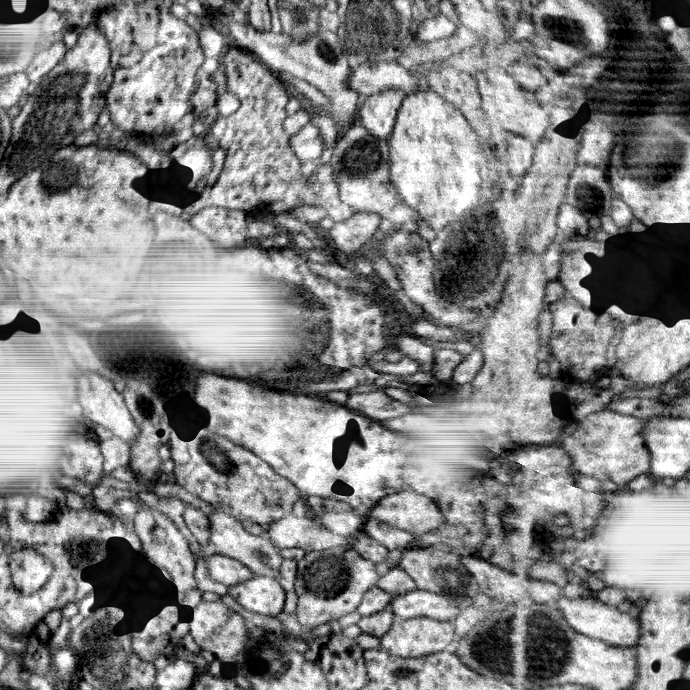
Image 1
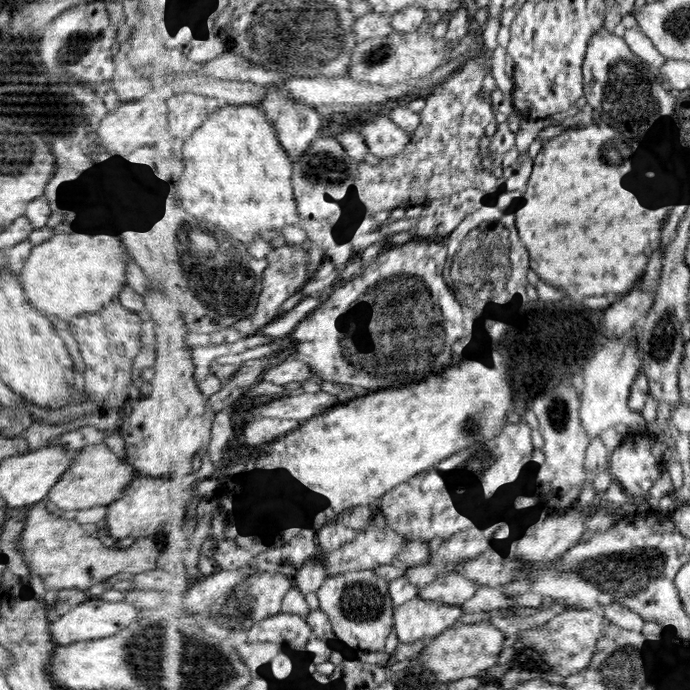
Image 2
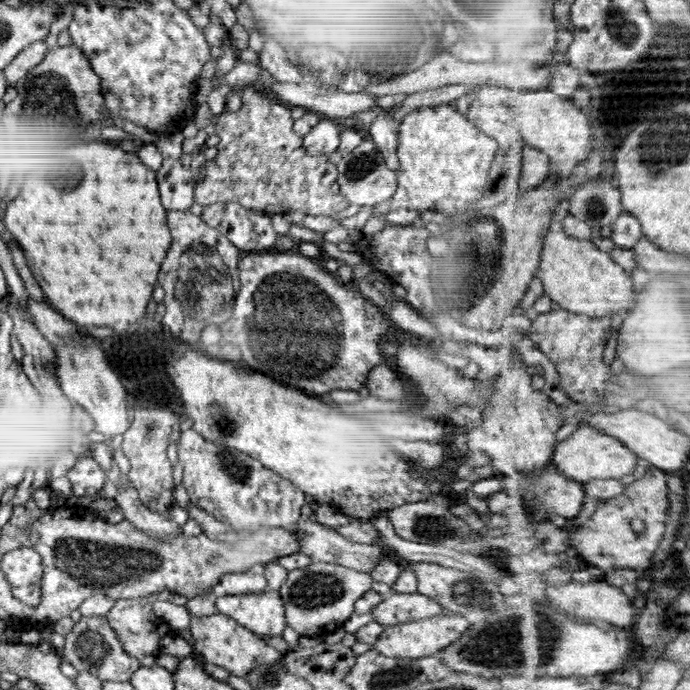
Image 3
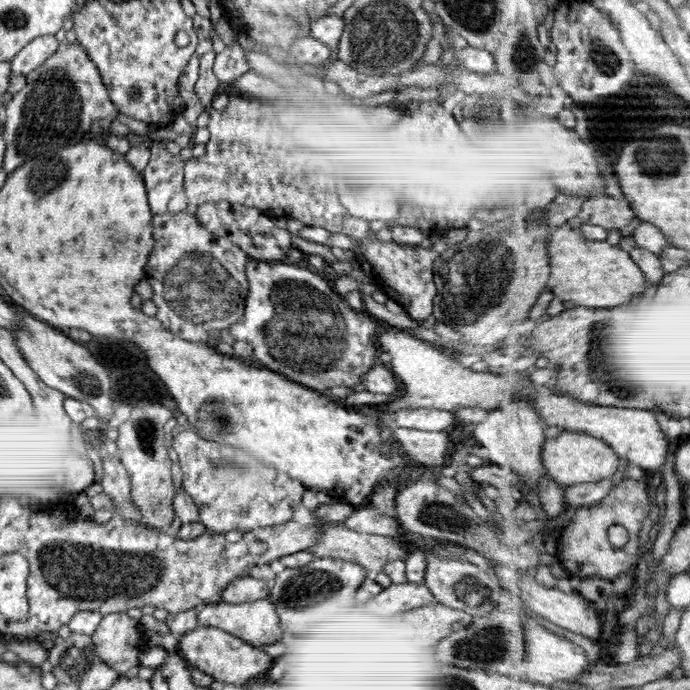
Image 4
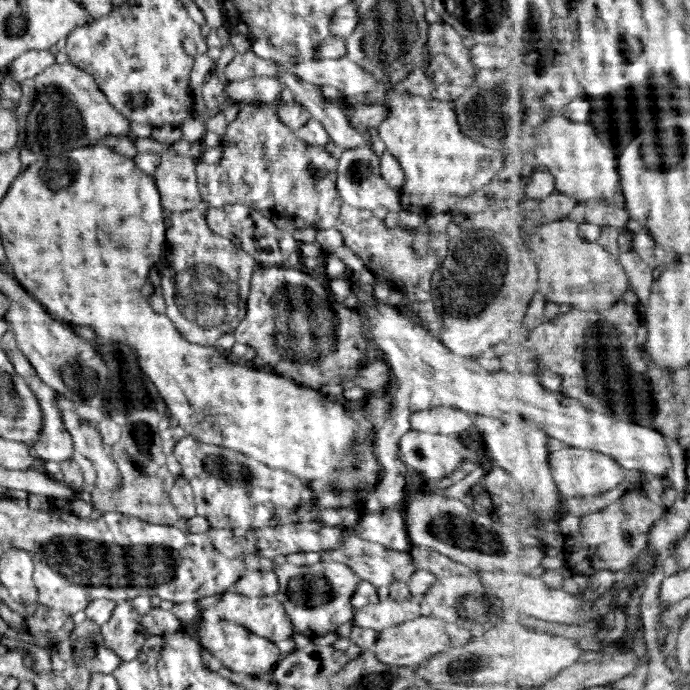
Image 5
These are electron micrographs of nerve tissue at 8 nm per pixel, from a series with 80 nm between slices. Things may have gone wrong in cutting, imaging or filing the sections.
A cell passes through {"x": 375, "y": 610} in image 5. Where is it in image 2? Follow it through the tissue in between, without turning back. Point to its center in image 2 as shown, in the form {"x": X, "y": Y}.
{"x": 285, "y": 629}

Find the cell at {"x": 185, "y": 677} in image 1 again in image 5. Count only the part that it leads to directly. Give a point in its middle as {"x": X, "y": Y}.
{"x": 136, "y": 680}

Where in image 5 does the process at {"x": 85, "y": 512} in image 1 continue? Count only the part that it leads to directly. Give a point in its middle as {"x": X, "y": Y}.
{"x": 77, "y": 560}

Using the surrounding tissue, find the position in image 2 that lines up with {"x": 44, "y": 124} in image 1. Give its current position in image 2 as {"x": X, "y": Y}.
{"x": 637, "y": 104}

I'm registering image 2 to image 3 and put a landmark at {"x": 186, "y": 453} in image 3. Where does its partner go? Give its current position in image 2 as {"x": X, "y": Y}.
{"x": 519, "y": 455}

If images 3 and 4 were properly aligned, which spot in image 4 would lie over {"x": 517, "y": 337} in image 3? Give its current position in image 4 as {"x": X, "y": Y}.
{"x": 526, "y": 337}

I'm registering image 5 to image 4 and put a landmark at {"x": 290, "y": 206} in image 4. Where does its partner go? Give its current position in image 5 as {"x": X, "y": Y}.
{"x": 292, "y": 206}

